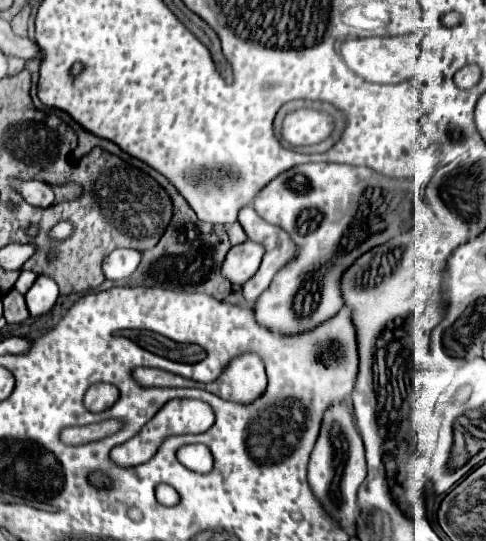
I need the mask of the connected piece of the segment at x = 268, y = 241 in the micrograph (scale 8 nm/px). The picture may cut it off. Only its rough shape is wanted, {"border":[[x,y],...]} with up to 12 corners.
{"border":[[251,206],[239,210],[249,240],[265,246],[257,274],[243,284],[253,306],[275,272],[293,256],[285,230]]}

